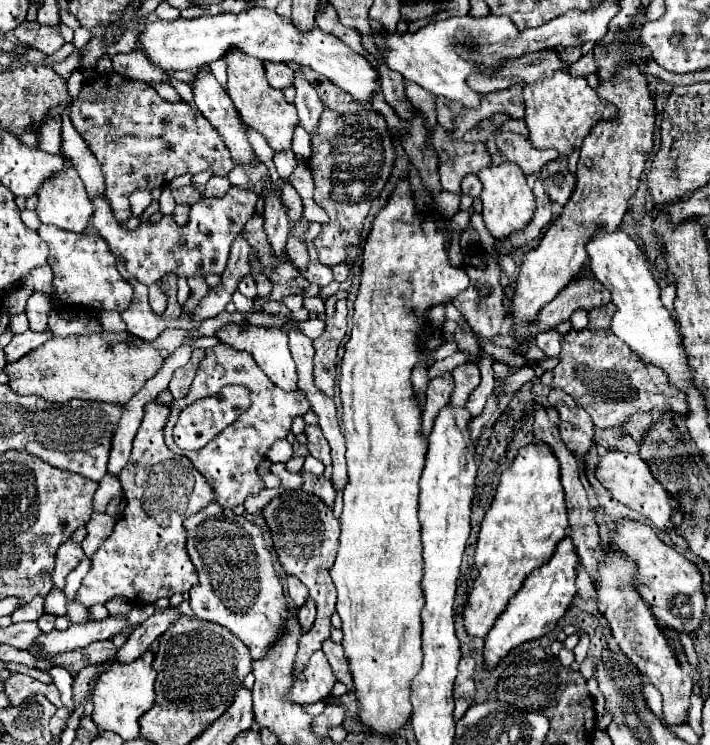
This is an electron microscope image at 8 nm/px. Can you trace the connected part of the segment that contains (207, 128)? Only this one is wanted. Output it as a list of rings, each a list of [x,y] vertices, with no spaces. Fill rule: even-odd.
[[[116,72],[112,74],[98,74],[90,82],[84,84],[78,100],[72,102],[72,124],[78,130],[78,134],[86,140],[92,154],[102,164],[104,180],[106,180],[106,196],[112,206],[114,218],[124,224],[128,218],[132,218],[128,196],[138,190],[154,190],[158,186],[170,184],[172,178],[182,174],[198,174],[202,170],[212,170],[214,176],[226,176],[228,170],[232,170],[236,164],[232,164],[232,156],[228,156],[228,148],[224,148],[220,136],[216,136],[216,130],[208,124],[208,120],[200,114],[200,110],[192,108],[186,102],[166,102],[162,100],[154,88],[150,88],[146,82],[124,78]]]

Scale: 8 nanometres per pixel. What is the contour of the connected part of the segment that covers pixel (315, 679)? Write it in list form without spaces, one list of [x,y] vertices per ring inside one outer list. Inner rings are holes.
[[[314,652],[308,662],[308,668],[294,678],[294,684],[288,692],[288,700],[302,706],[320,702],[332,692],[334,682],[336,682],[336,676],[324,652]]]

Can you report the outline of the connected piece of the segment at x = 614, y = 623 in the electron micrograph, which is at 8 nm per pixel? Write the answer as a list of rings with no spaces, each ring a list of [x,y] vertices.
[[[610,546],[606,548],[604,568],[600,568],[600,588],[598,588],[598,604],[604,606],[604,616],[612,628],[612,636],[622,648],[622,652],[638,666],[638,670],[654,684],[664,698],[664,726],[682,726],[688,724],[688,708],[690,696],[694,688],[694,676],[676,664],[676,654],[670,650],[666,638],[656,626],[656,618],[648,604],[638,594],[638,588],[632,584],[632,576],[636,572],[636,564],[632,564],[620,552],[614,552]]]

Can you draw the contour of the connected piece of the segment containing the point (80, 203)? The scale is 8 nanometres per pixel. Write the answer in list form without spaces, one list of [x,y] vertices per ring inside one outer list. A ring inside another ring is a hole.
[[[72,162],[64,164],[64,170],[48,180],[44,180],[44,184],[40,184],[38,192],[38,218],[42,220],[42,224],[54,224],[58,228],[64,230],[72,230],[72,232],[84,232],[88,226],[88,220],[92,216],[92,202],[86,194],[86,188],[80,180],[80,176],[76,174]]]

